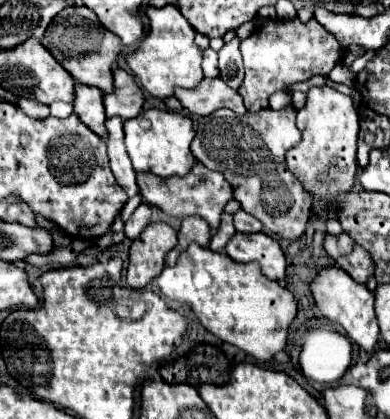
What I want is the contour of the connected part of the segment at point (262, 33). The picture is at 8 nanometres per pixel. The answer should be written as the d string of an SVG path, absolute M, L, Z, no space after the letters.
M315 18L307 24L295 20L277 22L267 20L265 24L257 26L251 36L241 40L241 54L245 64L245 80L239 88L245 106L249 112L263 110L271 94L279 90L289 90L289 86L309 80L315 74L327 76L335 64L343 62L345 48L337 42L337 38L327 32Z

